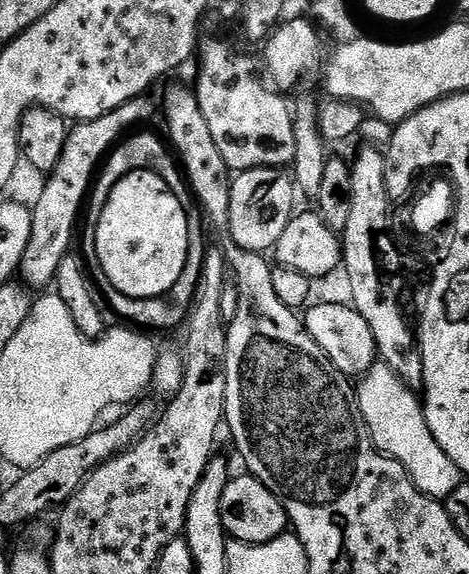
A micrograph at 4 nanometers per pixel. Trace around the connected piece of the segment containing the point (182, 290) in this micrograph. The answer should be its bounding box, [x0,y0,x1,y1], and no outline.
[81,133,207,328]

